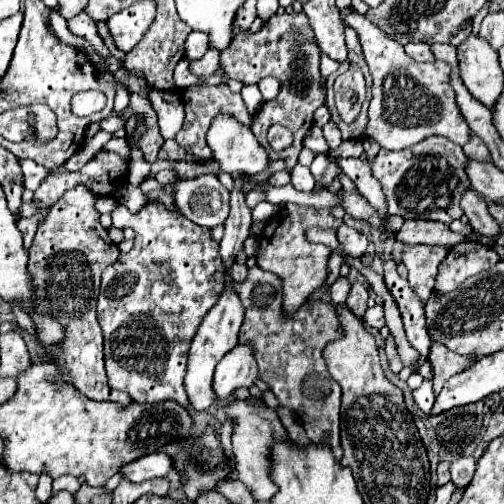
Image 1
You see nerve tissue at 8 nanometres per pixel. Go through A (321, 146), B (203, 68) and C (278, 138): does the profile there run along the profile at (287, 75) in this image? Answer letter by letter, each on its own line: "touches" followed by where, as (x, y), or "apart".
A: touches (305, 136)
B: touches (219, 61)
C: touches (285, 128)

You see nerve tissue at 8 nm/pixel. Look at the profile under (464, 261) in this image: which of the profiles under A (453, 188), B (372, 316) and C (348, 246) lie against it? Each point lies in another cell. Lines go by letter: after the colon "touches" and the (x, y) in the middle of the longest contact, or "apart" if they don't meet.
A: apart
B: apart
C: apart

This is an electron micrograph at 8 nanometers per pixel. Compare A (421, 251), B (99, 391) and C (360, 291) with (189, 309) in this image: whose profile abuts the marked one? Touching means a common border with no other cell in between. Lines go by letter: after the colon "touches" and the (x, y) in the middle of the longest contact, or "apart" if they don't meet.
A: apart
B: touches (102, 335)
C: apart

